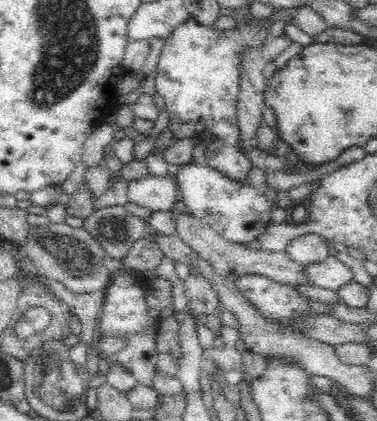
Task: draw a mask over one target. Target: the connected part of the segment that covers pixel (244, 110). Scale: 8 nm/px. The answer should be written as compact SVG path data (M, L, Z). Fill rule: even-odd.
M287 35L279 37L272 37L261 47L256 49L249 49L243 53L243 60L241 60L241 79L239 79L238 104L237 104L237 118L238 127L240 128L240 140L247 149L257 149L259 140L259 128L265 125L263 119L263 109L267 107L265 92L268 88L268 79L263 75L263 70L269 62L273 62L282 52L289 48L292 40Z

